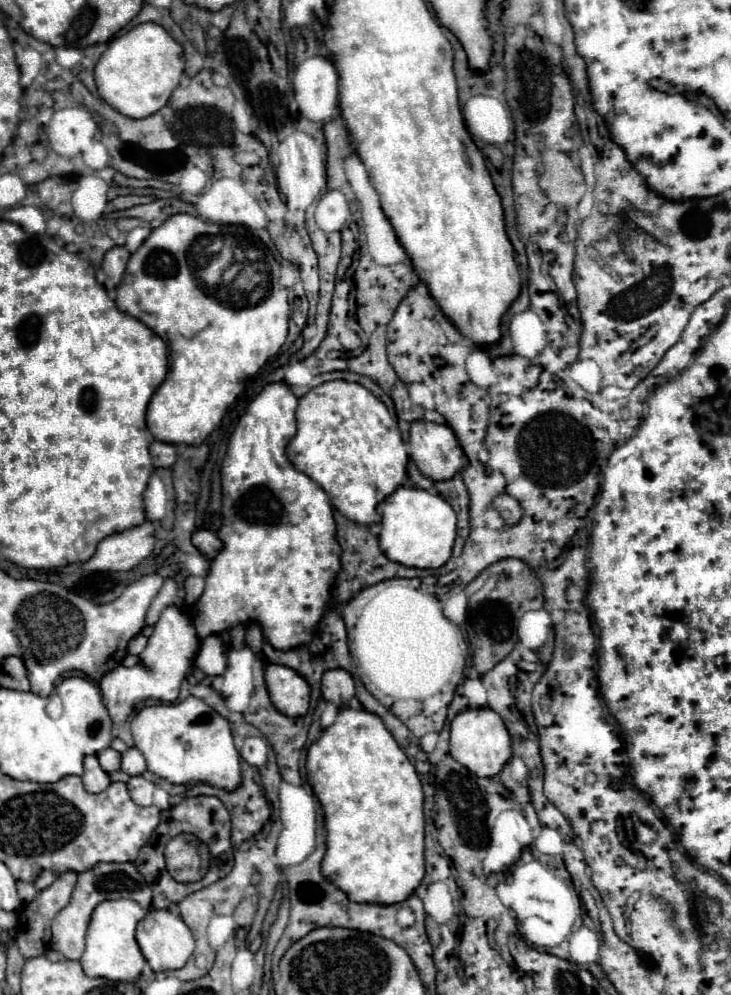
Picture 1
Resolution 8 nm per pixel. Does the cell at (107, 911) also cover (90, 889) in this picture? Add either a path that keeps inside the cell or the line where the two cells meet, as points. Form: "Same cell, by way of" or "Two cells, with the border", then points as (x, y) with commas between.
Two cells, with the border (80, 960), (85, 950), (89, 923), (91, 922), (93, 911), (99, 903), (108, 900), (133, 899), (144, 910), (147, 910)

